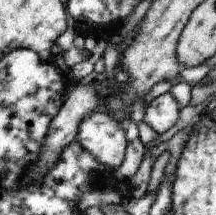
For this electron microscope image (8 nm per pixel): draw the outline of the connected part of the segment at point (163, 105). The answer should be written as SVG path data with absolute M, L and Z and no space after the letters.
M170 92L158 97L148 109L145 117L147 125L161 135L171 131L179 118L180 105Z

